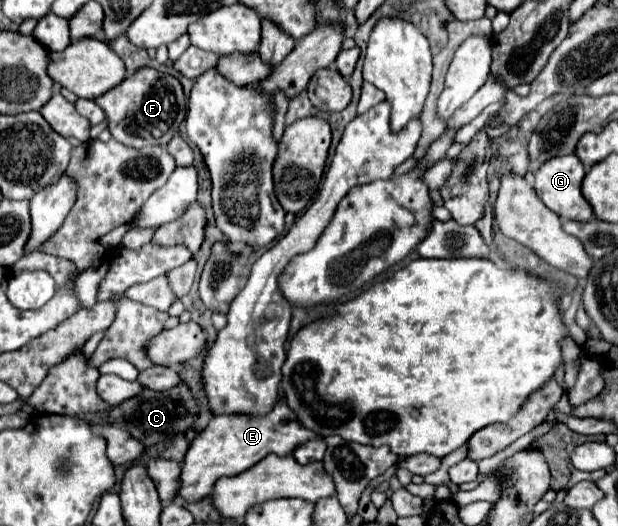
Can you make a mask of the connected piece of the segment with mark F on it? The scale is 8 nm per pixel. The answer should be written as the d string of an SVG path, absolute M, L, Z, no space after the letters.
M153 67L137 69L133 75L125 77L117 87L103 93L95 101L105 111L111 135L123 145L135 149L143 149L147 145L167 145L187 115L183 87L177 77Z

